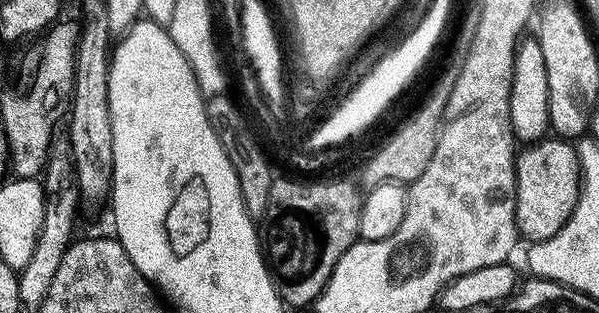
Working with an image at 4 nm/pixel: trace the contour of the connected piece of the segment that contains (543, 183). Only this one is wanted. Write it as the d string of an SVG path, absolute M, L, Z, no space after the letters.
M544 137L518 152L515 161L515 223L519 234L531 243L540 243L553 237L573 213L581 194L581 168L578 150L562 137Z

